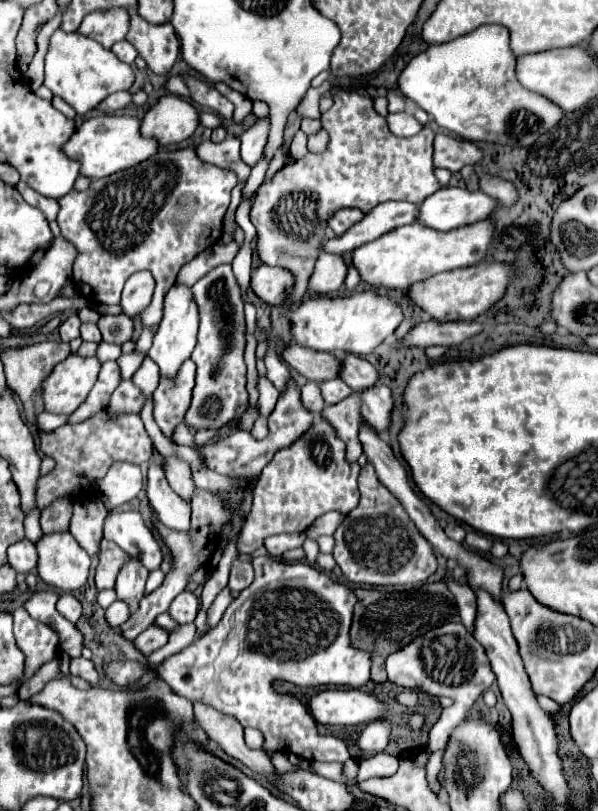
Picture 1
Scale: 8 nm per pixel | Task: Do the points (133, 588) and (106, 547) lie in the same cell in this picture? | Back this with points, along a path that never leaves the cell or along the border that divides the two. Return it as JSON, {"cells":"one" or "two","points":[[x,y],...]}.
{"cells":"two","points":[[114,589],[117,576],[119,575],[119,572],[123,569],[123,566],[128,562],[128,559],[130,559],[130,557]]}

